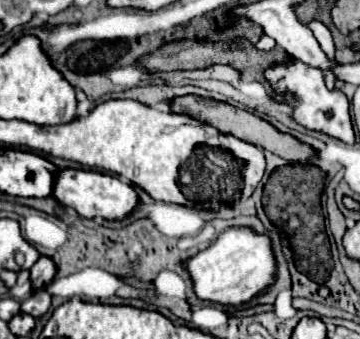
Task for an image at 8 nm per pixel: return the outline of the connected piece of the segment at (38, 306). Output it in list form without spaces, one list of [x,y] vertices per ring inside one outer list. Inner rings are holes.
[[[45,290],[39,291],[23,302],[21,310],[27,312],[27,314],[31,314],[33,318],[39,318],[39,316],[43,316],[51,308],[51,299],[51,295]]]

